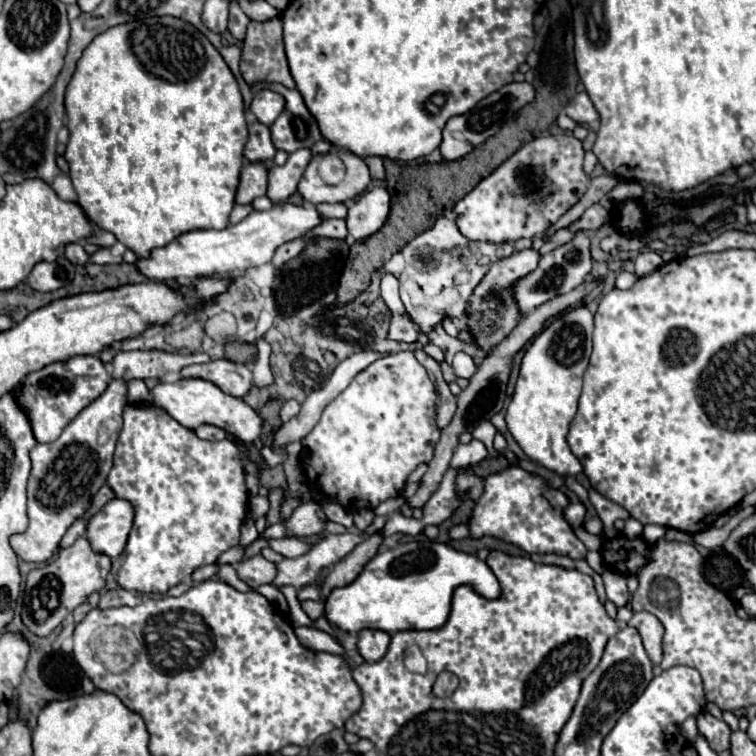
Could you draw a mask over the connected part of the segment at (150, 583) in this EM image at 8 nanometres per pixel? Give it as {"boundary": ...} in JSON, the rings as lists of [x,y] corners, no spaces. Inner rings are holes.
{"boundary":[[[127,405],[125,415],[123,415],[123,431],[119,435],[117,441],[117,449],[115,449],[115,457],[113,457],[113,469],[109,473],[109,485],[115,491],[117,497],[127,499],[133,503],[135,507],[135,521],[133,521],[133,529],[129,533],[129,541],[125,551],[113,559],[113,567],[111,573],[115,577],[115,581],[119,583],[119,587],[129,589],[129,591],[139,591],[139,593],[167,593],[171,587],[189,581],[191,573],[203,565],[211,565],[219,559],[219,555],[223,551],[227,551],[233,545],[239,545],[239,529],[243,525],[245,513],[247,513],[247,485],[245,485],[245,473],[243,473],[243,459],[241,459],[241,451],[237,449],[237,445],[229,439],[223,441],[201,441],[199,437],[195,437],[195,431],[179,425],[173,417],[169,417],[169,413],[165,409],[159,409],[157,405]]]}

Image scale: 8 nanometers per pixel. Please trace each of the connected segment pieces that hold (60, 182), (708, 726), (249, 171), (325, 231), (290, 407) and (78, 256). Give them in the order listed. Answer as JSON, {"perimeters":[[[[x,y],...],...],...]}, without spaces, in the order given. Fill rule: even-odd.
{"perimeters":[[[[61,174],[65,176],[57,176],[52,184],[52,188],[65,201],[78,202],[77,194],[73,189],[72,181],[68,174]]],[[[703,711],[697,715],[697,729],[699,729],[699,735],[705,737],[707,743],[715,749],[715,753],[727,751],[731,729],[723,721],[719,721],[711,713]]],[[[249,161],[243,163],[235,195],[237,205],[249,205],[255,197],[267,193],[267,169],[269,165],[251,165]]],[[[325,219],[317,227],[309,231],[311,237],[331,237],[331,239],[345,239],[347,237],[347,227],[345,219]]],[[[293,399],[291,401],[285,401],[283,407],[281,407],[281,419],[283,421],[289,421],[291,417],[295,417],[299,413],[299,409],[301,409],[301,405],[297,401],[293,401]]],[[[71,243],[71,245],[67,245],[65,257],[67,257],[73,265],[85,265],[85,263],[89,261],[89,255],[85,253],[85,249],[83,249],[81,243]]]]}

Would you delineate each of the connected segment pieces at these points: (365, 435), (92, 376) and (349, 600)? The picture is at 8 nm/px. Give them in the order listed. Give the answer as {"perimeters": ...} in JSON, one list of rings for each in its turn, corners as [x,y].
{"perimeters":[[[[411,351],[385,355],[371,363],[367,369],[357,373],[349,387],[325,407],[315,429],[301,441],[303,447],[307,447],[311,459],[303,459],[309,487],[325,491],[349,511],[375,509],[381,501],[393,497],[393,491],[401,493],[409,473],[415,471],[419,463],[431,461],[435,445],[441,437],[435,399],[435,385]]],[[[71,357],[67,363],[47,365],[41,371],[29,373],[17,389],[15,399],[29,417],[35,439],[39,443],[51,443],[89,403],[93,403],[107,389],[109,381],[111,375],[99,357]]],[[[411,541],[411,543],[397,545],[393,551],[383,551],[375,555],[353,583],[333,589],[331,595],[325,599],[323,615],[333,627],[351,635],[357,635],[363,629],[381,629],[389,635],[403,629],[437,629],[449,617],[451,597],[453,597],[455,587],[463,583],[473,585],[475,591],[487,599],[499,597],[499,583],[495,581],[495,575],[491,573],[491,569],[487,569],[485,561],[477,559],[475,555],[455,551],[453,547],[447,547],[445,543]]]]}

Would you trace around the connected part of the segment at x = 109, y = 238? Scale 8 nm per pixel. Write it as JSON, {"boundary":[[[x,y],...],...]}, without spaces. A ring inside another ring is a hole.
{"boundary":[[[97,230],[96,234],[88,239],[88,242],[102,247],[111,247],[117,242],[117,239],[112,233]]]}

